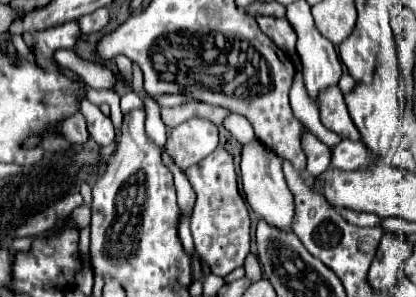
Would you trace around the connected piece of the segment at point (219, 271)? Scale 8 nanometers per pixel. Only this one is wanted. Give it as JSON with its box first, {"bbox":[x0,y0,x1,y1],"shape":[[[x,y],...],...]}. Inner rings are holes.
{"bbox":[183,146,251,276],"shape":[[[217,146],[209,158],[203,158],[197,166],[191,166],[183,174],[197,192],[197,202],[191,212],[191,234],[195,250],[209,264],[213,274],[227,276],[237,266],[243,266],[251,242],[251,218],[247,204],[237,188],[233,156],[223,146]]]}

